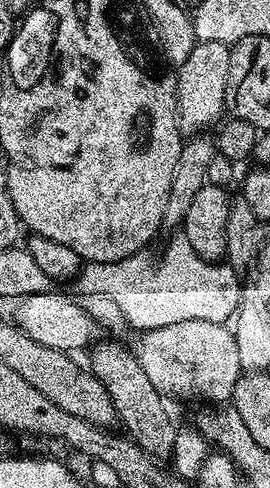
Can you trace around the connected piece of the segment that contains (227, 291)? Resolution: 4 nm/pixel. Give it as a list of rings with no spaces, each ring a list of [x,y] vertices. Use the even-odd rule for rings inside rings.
[[[178,234],[178,237],[166,248],[166,254],[162,261],[154,269],[138,268],[131,280],[126,280],[127,261],[117,260],[116,262],[86,262],[82,265],[82,271],[76,277],[77,291],[86,294],[105,294],[120,306],[120,313],[126,319],[131,329],[138,328],[139,333],[156,330],[158,327],[169,326],[176,322],[187,321],[188,319],[200,319],[205,322],[214,322],[225,325],[230,316],[233,317],[238,311],[242,302],[243,285],[240,283],[239,273],[229,266],[215,266],[213,263],[202,259],[196,250],[192,250],[192,242],[188,242],[185,234]]]

